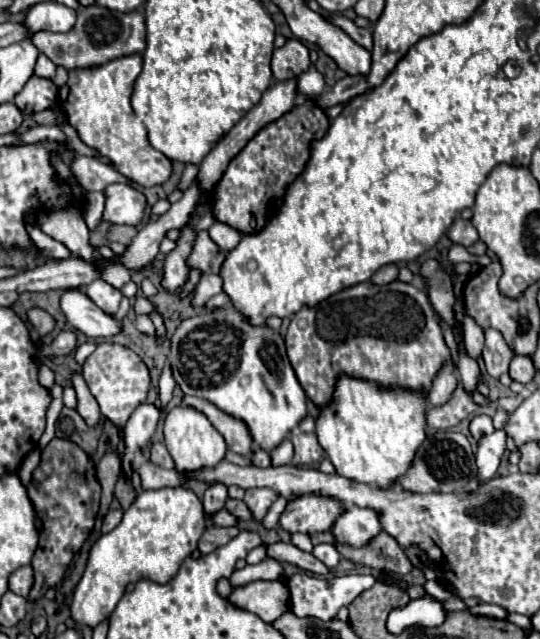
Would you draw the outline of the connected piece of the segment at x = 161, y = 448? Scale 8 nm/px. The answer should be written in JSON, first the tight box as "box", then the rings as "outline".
{"box":[151,442,173,468],"outline":[[[163,442],[153,444],[153,448],[151,448],[151,462],[159,464],[163,468],[173,468],[173,460],[171,460],[171,456],[169,456],[169,452],[167,452]]]}

